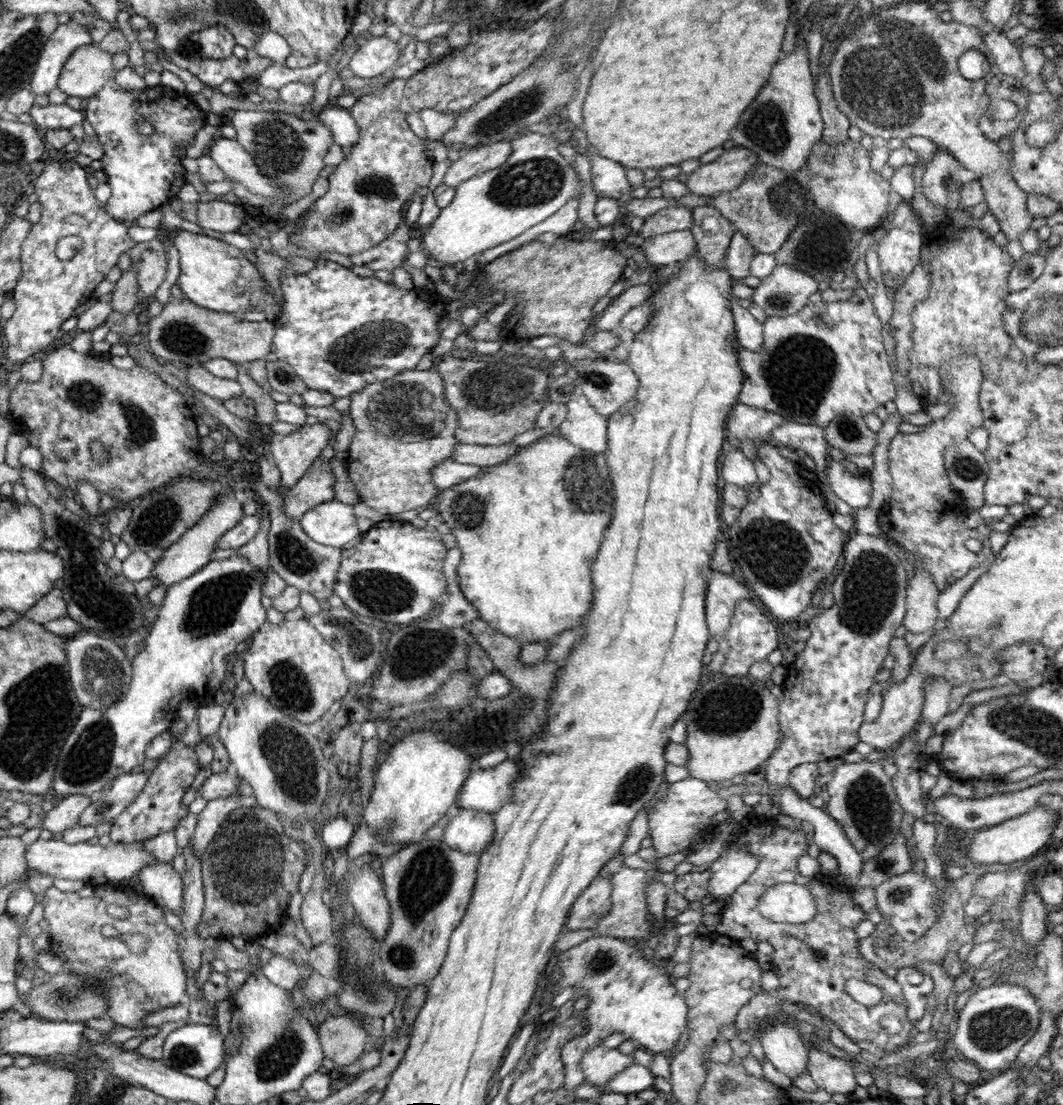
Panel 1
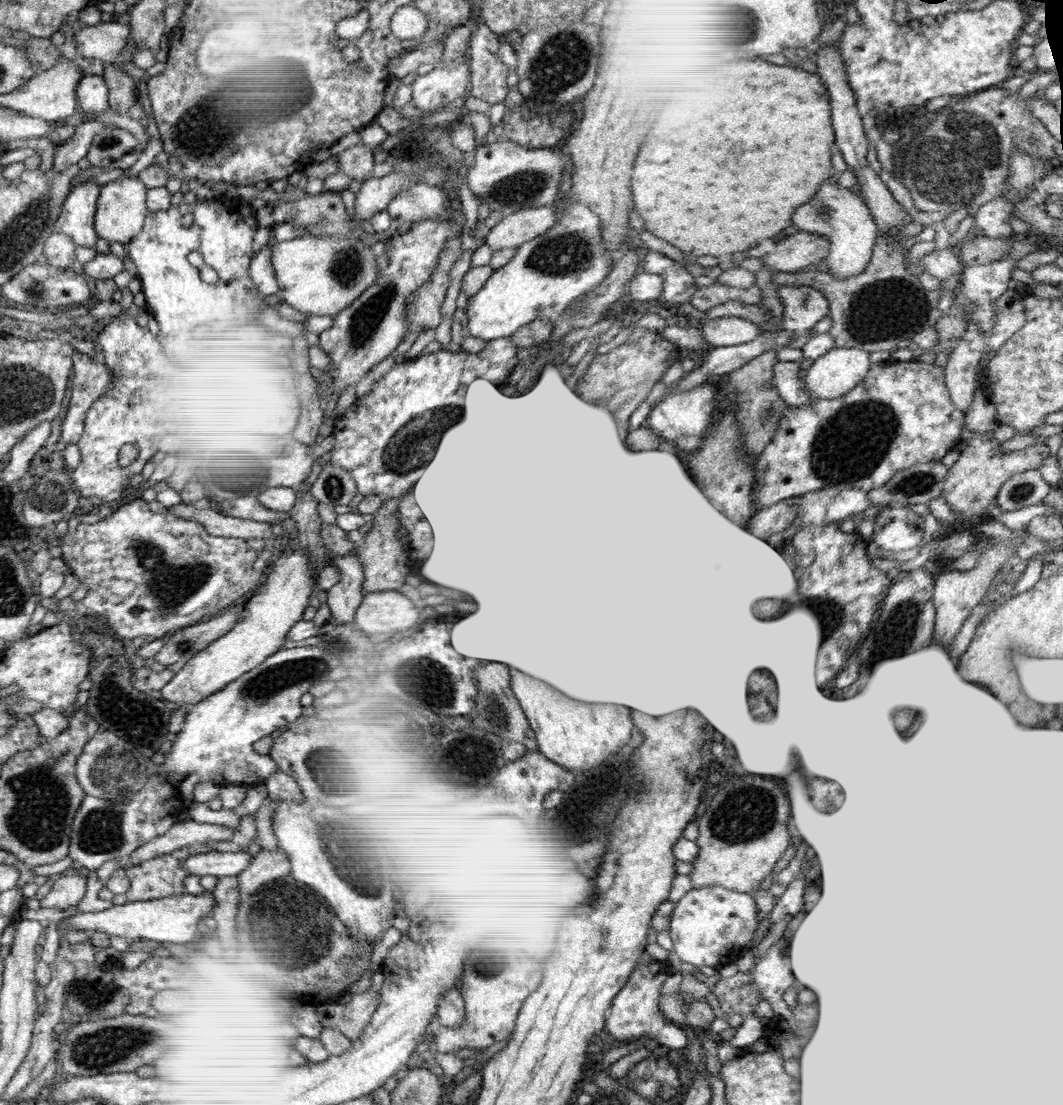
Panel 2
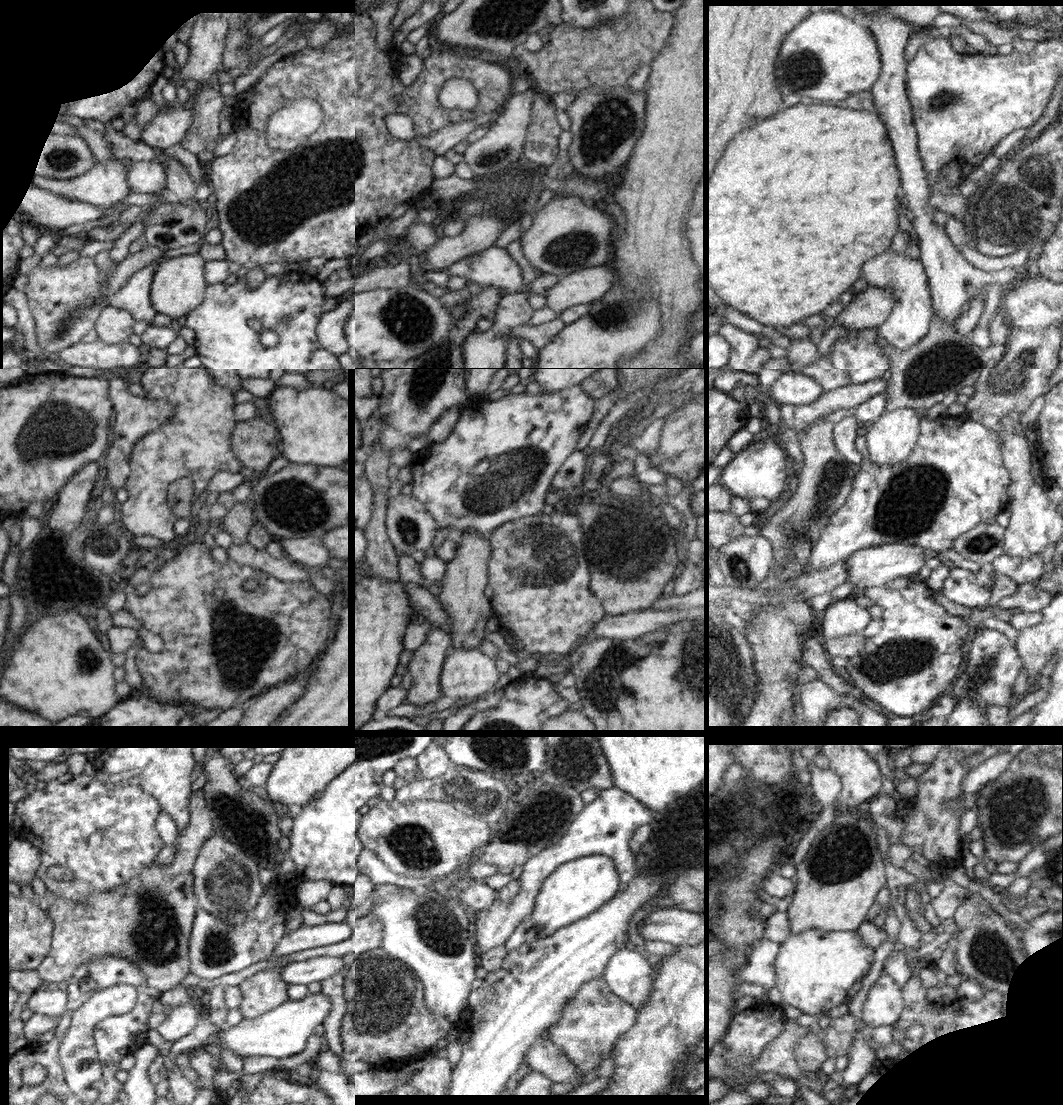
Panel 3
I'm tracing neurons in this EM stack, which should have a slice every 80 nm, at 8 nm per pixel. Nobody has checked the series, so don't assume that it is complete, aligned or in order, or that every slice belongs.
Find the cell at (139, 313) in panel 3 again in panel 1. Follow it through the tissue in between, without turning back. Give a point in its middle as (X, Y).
(70, 37)

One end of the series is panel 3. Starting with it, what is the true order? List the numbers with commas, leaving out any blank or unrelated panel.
3, 2, 1

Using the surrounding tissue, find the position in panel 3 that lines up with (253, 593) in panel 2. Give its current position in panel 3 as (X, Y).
(331, 650)

